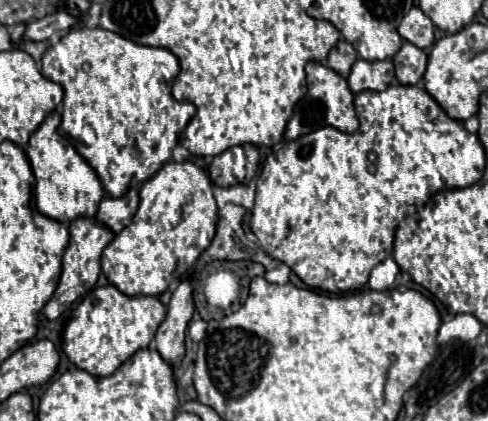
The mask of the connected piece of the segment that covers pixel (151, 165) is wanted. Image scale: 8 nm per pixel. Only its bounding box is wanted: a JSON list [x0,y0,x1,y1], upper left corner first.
[42,28,196,196]

